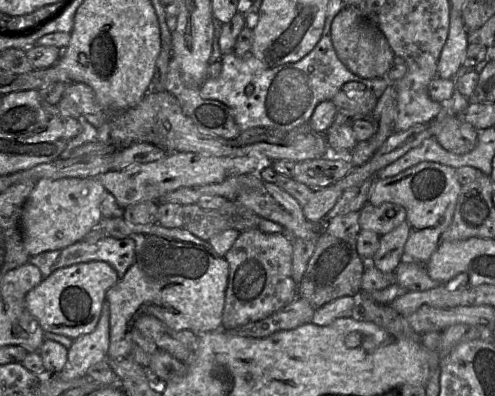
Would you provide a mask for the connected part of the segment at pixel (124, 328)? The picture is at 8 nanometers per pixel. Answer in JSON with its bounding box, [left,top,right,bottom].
[98,218,229,359]

